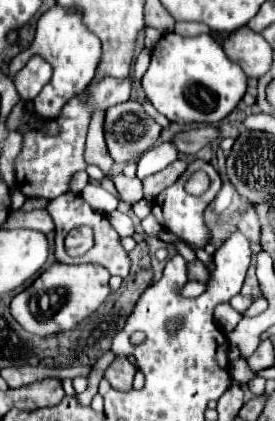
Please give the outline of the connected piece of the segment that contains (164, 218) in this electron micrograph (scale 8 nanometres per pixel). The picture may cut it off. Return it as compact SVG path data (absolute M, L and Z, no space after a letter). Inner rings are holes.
M194 159L194 161L188 165L188 169L178 177L176 185L170 185L168 189L164 189L164 191L156 197L154 207L152 207L152 213L154 213L154 217L158 219L158 223L160 223L166 231L170 231L172 235L180 237L180 239L182 239L184 243L188 243L192 249L204 249L204 247L210 243L210 231L208 231L208 227L206 227L206 223L204 223L204 209L210 205L210 201L216 197L218 191L220 191L220 175L216 173L216 169L214 169L210 163L202 161L202 159ZM194 171L206 171L208 177L210 177L210 187L208 187L200 197L188 195L188 193L184 191L184 183L186 183L186 179L188 179Z

